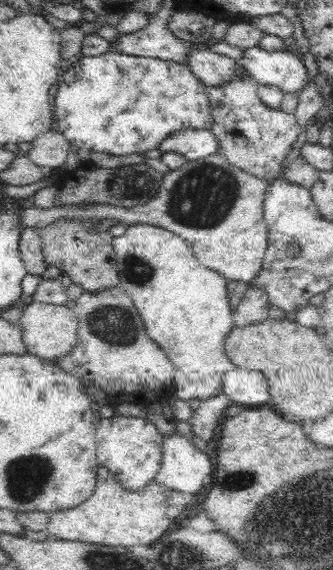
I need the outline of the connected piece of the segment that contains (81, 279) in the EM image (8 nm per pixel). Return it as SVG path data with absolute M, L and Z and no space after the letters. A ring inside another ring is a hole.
M58 220L54 223L51 223L50 225L47 225L46 227L42 227L40 229L41 232L41 240L43 241L43 256L45 259L45 262L50 265L56 265L58 269L61 269L62 272L66 272L70 279L73 281L73 283L76 283L78 285L81 285L85 291L91 291L92 293L96 293L96 291L102 291L104 289L108 289L113 286L119 286L119 269L117 268L117 257L116 252L114 251L114 248L112 247L112 235L108 234L107 232L94 232L94 225L98 223L98 220L94 220L93 222L78 222L78 220Z

